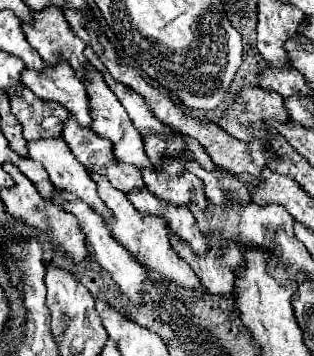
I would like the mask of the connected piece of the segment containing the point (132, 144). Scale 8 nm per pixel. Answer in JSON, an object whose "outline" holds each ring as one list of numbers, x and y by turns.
{"outline":[[100,77,100,81,92,81,92,85,86,85,86,87,88,87,88,97,92,97,92,117,94,117,92,131,98,137,108,139,112,143,114,161,134,165,136,169,154,169,148,155,144,153,144,139,140,137,140,133,136,133,136,129,132,129,132,123,130,123,130,117,128,117,126,109,122,107,118,97,108,89,104,79]]}

